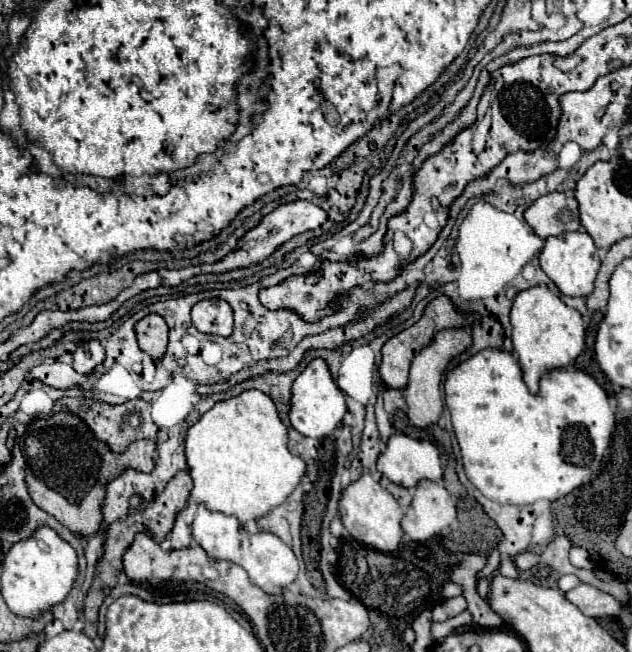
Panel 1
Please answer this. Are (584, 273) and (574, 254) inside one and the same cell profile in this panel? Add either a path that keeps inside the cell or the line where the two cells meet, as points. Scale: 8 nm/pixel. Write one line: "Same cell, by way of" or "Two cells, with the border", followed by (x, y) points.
Same cell, by way of (575, 265)

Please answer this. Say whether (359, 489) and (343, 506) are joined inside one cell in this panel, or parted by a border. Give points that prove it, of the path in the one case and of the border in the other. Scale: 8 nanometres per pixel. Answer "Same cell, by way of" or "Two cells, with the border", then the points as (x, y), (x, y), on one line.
Same cell, by way of (349, 497)

